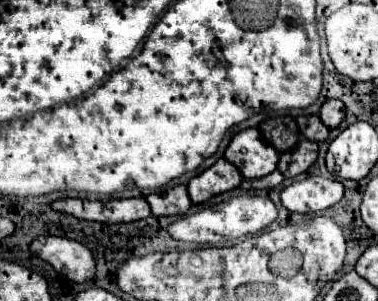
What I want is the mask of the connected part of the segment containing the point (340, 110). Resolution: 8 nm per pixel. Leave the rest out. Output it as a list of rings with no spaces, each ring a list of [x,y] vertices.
[[[326,100],[324,106],[320,108],[320,120],[328,128],[338,128],[340,122],[344,120],[344,104],[340,100]]]

